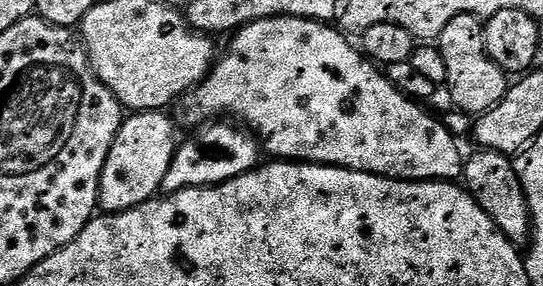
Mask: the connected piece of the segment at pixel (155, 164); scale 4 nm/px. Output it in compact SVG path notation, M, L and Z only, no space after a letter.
M137 111L125 118L118 129L118 137L114 137L114 145L110 145L110 157L106 157L106 165L100 178L99 210L104 213L129 211L138 205L157 198L162 181L166 177L166 169L170 169L173 157L176 156L178 138L172 119L164 111Z

